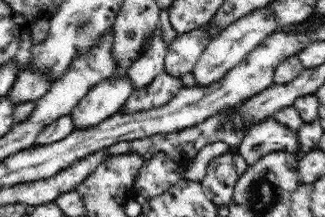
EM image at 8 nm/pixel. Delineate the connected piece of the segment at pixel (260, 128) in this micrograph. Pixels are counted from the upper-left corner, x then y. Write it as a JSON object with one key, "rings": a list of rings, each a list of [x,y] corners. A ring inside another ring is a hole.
{"rings":[[[273,117],[251,125],[243,140],[234,148],[234,152],[241,155],[248,165],[255,164],[266,154],[277,151],[297,155],[299,143],[297,143],[296,132],[276,122]]]}

